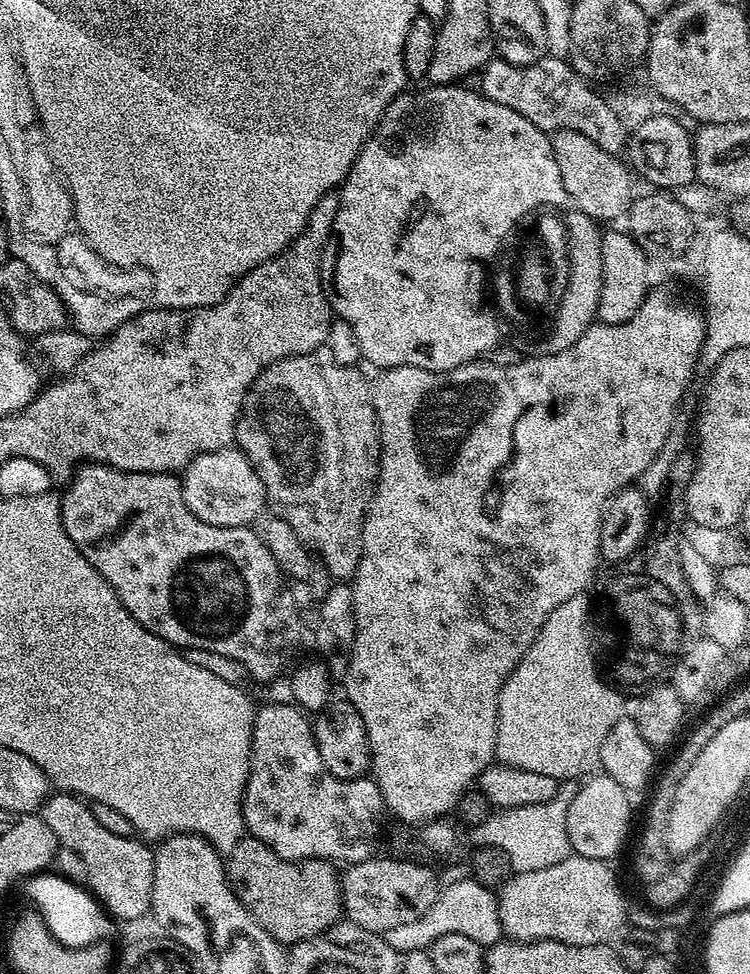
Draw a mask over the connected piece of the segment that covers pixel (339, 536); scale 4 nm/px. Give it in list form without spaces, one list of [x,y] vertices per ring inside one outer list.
[[[326,346],[315,348],[313,352],[306,354],[287,356],[284,360],[274,362],[268,368],[262,369],[258,374],[258,378],[250,386],[242,402],[242,411],[236,423],[235,443],[250,462],[250,466],[254,466],[258,478],[262,478],[267,511],[275,519],[290,522],[290,526],[294,526],[294,534],[298,534],[301,542],[310,546],[311,551],[318,557],[319,563],[324,564],[326,570],[330,570],[332,579],[336,582],[351,581],[358,570],[358,562],[362,558],[364,517],[368,515],[368,505],[372,502],[372,496],[376,492],[376,482],[380,478],[380,429],[376,422],[376,411],[372,405],[372,389],[369,381],[364,381],[360,370],[356,366],[347,368],[334,362],[334,354],[330,354]]]

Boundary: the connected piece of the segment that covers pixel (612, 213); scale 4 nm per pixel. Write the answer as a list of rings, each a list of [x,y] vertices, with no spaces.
[[[574,130],[553,132],[550,139],[554,162],[558,162],[558,171],[562,174],[562,186],[566,186],[566,194],[575,211],[586,214],[597,222],[616,220],[619,216],[621,219],[634,199],[633,177],[625,161],[620,156],[606,154],[606,150],[586,138],[586,134],[578,134]]]

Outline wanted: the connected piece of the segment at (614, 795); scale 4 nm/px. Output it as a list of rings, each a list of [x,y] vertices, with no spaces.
[[[603,774],[589,775],[577,787],[566,810],[566,834],[572,852],[591,860],[615,861],[615,856],[619,854],[628,836],[628,827],[632,824],[632,804],[628,800],[631,800],[630,793],[618,786],[614,778]]]

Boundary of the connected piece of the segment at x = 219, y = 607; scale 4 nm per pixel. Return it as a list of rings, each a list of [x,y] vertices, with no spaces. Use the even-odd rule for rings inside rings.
[[[85,462],[77,467],[68,488],[60,496],[60,517],[64,523],[66,534],[70,542],[88,561],[102,578],[116,591],[122,606],[126,606],[129,614],[136,619],[146,630],[150,630],[160,640],[171,644],[173,648],[183,650],[210,650],[213,654],[222,654],[225,658],[234,658],[243,666],[245,673],[256,680],[272,680],[288,664],[292,651],[300,644],[300,612],[296,609],[296,600],[287,588],[286,577],[280,567],[274,562],[270,550],[266,550],[263,535],[259,531],[251,532],[251,527],[223,528],[210,526],[202,522],[189,510],[182,494],[182,480],[179,475],[170,472],[123,472],[111,468],[108,464]]]

